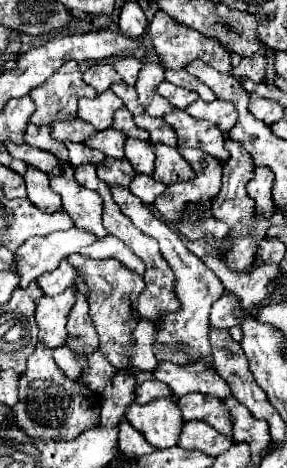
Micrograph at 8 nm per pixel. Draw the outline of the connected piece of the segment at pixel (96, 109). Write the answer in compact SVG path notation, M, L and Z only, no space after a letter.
M102 92L96 98L80 98L78 100L78 116L90 122L96 130L104 130L112 126L112 116L116 108L122 106L122 100L112 92Z

